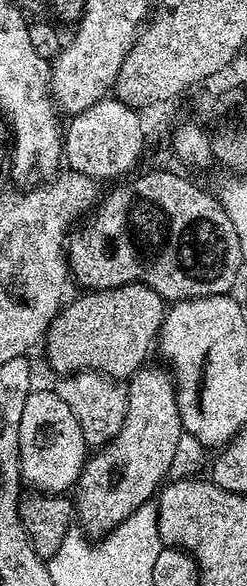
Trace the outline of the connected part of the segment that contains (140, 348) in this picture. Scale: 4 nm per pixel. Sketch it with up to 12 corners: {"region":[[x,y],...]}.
{"region":[[147,283],[77,294],[42,348],[56,373],[127,380],[166,301]]}

